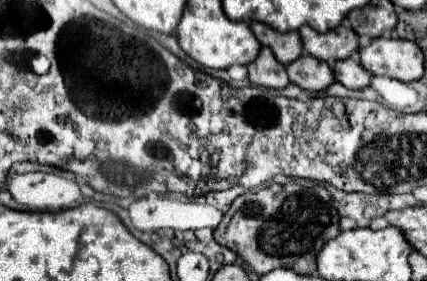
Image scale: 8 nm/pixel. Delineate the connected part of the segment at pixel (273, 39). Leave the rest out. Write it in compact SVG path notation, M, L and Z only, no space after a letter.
M251 21L249 25L251 25L251 31L257 37L257 41L261 45L271 47L271 51L275 53L275 59L279 63L289 65L291 61L295 61L303 53L301 39L299 39L299 33L297 31L279 33L279 31L275 31L269 25L263 25L259 21Z

